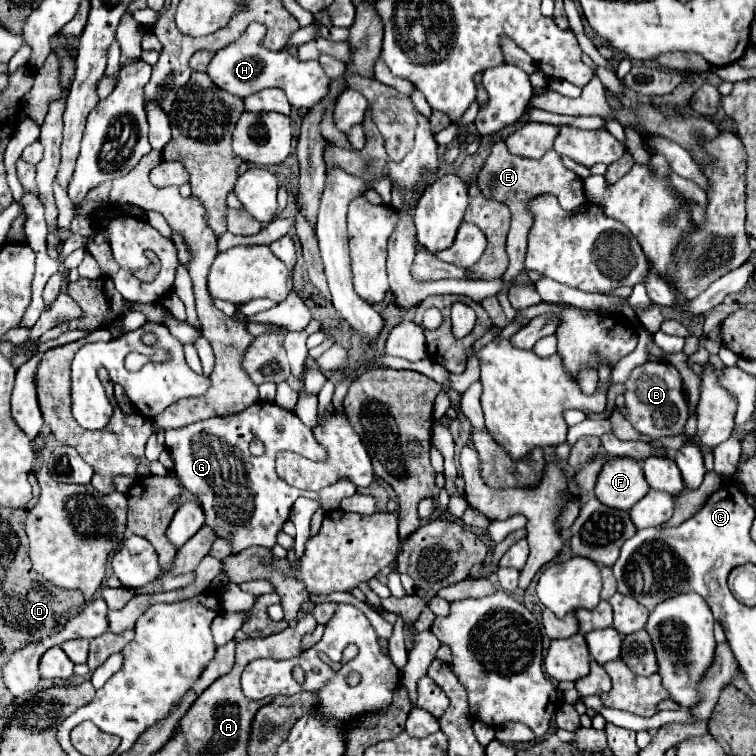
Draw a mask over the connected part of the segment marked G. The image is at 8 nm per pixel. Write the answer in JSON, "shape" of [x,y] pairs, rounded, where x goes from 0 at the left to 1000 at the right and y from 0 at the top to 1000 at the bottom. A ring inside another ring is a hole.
{"shape":[[[339,532],[320,548],[310,548],[296,556],[267,556],[246,566],[217,569],[220,595],[230,606],[230,627],[238,640],[259,656],[265,664],[272,693],[288,706],[307,714],[307,730],[317,730],[331,722],[360,725],[365,706],[373,701],[384,683],[384,672],[394,656],[421,659],[429,669],[450,669],[450,659],[471,653],[471,643],[460,635],[450,635],[423,651],[405,651],[378,640],[362,619],[365,601],[373,595],[389,595],[402,606],[429,611],[431,595],[413,577],[407,566],[386,542],[370,540],[362,532]],[[341,577],[352,595],[347,603],[333,603],[328,587]]]}

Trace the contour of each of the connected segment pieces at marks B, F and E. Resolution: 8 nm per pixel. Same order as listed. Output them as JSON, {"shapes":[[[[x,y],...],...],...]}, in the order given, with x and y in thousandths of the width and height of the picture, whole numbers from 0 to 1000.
{"shapes":[[[[854,479],[852,484],[844,484],[833,495],[825,511],[828,511],[828,540],[820,545],[836,558],[836,563],[844,571],[862,577],[865,582],[905,571],[910,553],[910,529],[897,487],[892,487],[886,479]]],[[[820,603],[799,611],[788,635],[786,653],[807,672],[833,675],[847,659],[852,659],[857,648],[860,643],[852,638],[847,611],[831,603]]],[[[661,185],[653,190],[651,196],[651,204],[646,206],[643,217],[638,220],[638,225],[632,228],[632,235],[630,235],[635,251],[640,254],[643,262],[651,262],[651,265],[659,265],[659,267],[667,267],[675,280],[677,280],[677,302],[675,302],[675,312],[680,315],[690,315],[690,317],[675,317],[669,323],[669,333],[672,333],[672,341],[675,341],[675,349],[664,365],[664,373],[667,373],[667,381],[661,384],[661,389],[656,392],[661,397],[661,405],[667,410],[667,415],[680,423],[680,407],[675,405],[672,399],[672,381],[675,376],[685,368],[688,357],[693,354],[693,339],[696,339],[696,312],[698,312],[698,304],[704,299],[704,286],[701,280],[696,278],[696,270],[701,262],[712,259],[712,257],[733,257],[738,265],[741,265],[741,272],[746,278],[762,278],[765,272],[772,270],[772,251],[770,251],[770,235],[762,233],[757,225],[746,222],[743,214],[741,214],[741,206],[728,198],[722,201],[722,206],[717,206],[714,212],[698,212],[693,206],[683,206],[677,204],[669,190]]]]}

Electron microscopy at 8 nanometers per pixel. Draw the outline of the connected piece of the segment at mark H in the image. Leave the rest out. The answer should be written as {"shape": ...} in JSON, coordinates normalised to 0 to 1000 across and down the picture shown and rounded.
{"shape":[[[347,32],[328,34],[328,40],[323,42],[323,48],[317,53],[302,58],[299,63],[294,63],[283,71],[283,77],[272,93],[275,101],[280,103],[280,108],[286,108],[286,114],[291,114],[294,119],[299,119],[310,127],[317,127],[317,130],[344,122],[349,116],[368,114],[368,116],[378,119],[381,132],[389,143],[399,143],[399,146],[413,143],[418,135],[423,135],[431,127],[437,103],[429,98],[421,79],[397,82],[381,66],[360,69],[360,66],[344,61],[344,53],[349,45],[352,45],[352,37]]]}

